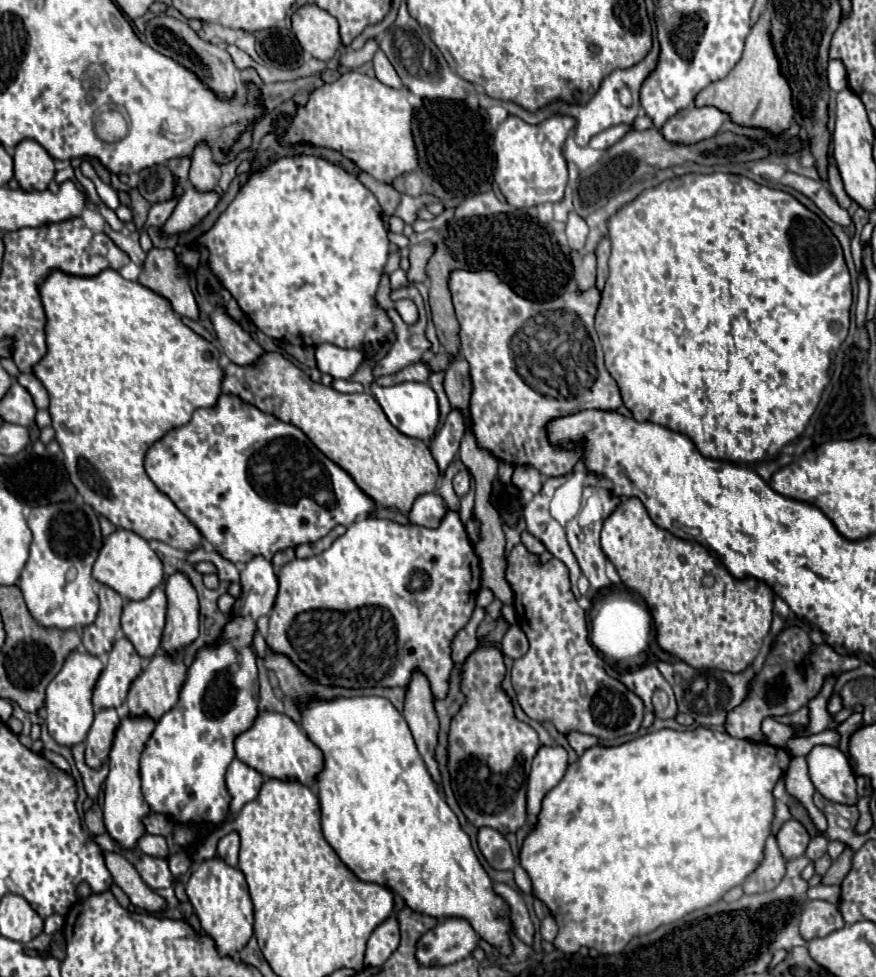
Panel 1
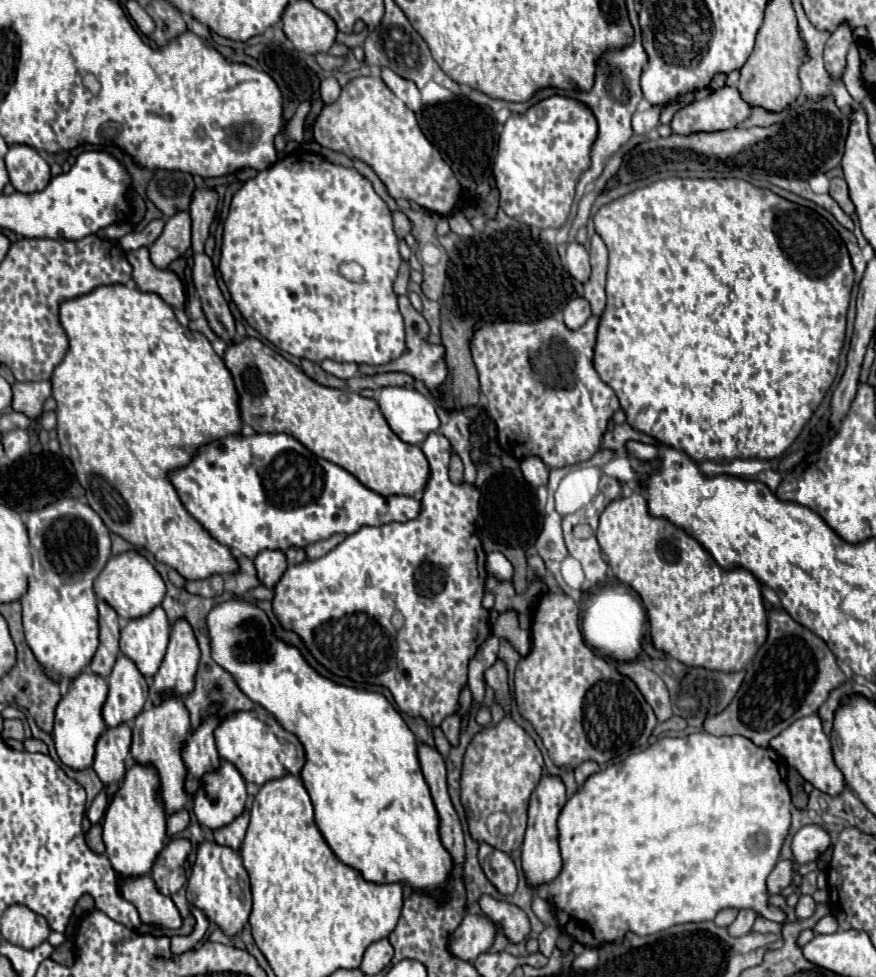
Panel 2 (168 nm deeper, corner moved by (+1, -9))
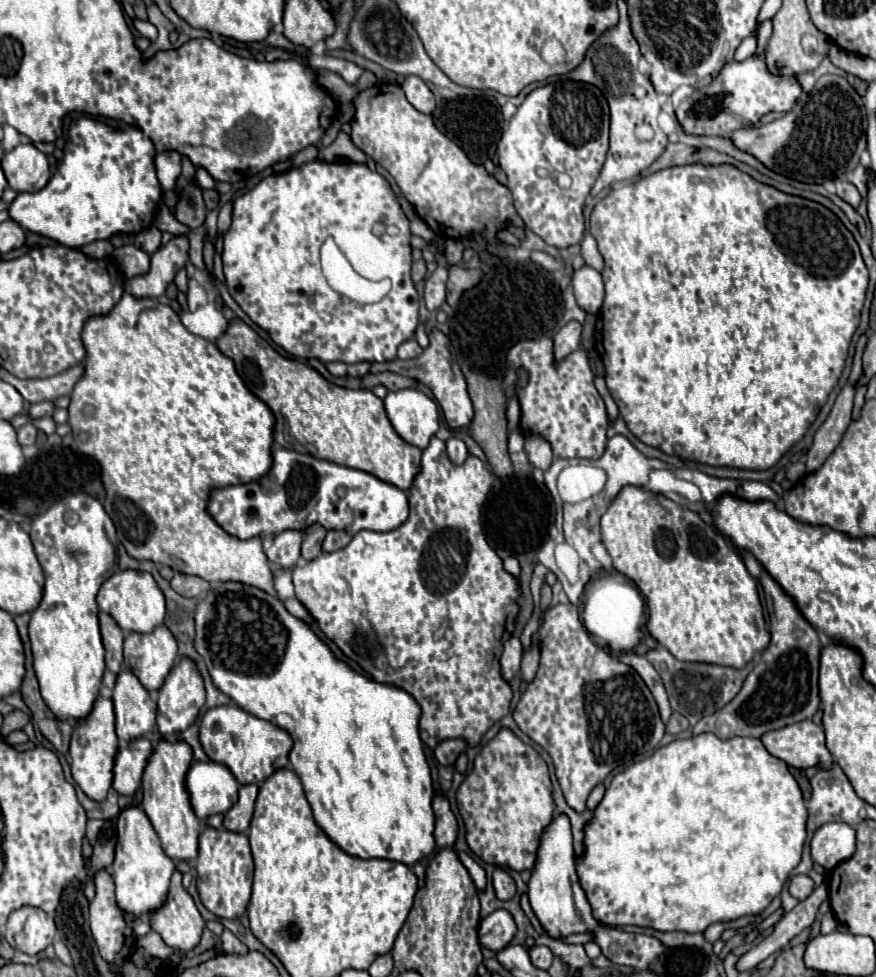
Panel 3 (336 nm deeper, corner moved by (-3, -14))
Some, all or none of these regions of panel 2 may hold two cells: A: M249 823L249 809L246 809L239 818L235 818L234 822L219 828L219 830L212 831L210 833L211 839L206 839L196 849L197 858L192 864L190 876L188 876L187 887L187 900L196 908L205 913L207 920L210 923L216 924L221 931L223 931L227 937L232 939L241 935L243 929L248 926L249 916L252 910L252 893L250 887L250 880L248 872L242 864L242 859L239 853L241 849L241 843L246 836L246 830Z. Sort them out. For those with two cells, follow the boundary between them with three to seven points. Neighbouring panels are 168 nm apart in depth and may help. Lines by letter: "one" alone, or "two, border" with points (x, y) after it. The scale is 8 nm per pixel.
A: two, border (210, 839), (221, 845), (226, 845), (238, 853)

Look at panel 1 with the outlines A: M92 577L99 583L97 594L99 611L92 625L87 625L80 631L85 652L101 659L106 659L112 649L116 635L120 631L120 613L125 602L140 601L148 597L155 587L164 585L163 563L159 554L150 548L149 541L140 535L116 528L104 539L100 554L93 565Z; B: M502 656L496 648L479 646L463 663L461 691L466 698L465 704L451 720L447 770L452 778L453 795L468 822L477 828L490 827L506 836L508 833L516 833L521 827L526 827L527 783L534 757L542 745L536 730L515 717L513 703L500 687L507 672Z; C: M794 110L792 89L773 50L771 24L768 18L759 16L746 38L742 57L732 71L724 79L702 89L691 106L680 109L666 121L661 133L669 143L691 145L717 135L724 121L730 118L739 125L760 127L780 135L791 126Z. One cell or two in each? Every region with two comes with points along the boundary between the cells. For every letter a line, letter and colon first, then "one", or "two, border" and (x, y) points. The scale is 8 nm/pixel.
A: two, border (99, 584), (106, 584), (113, 588), (125, 601)
B: one
C: two, border (693, 104), (698, 106), (710, 104), (723, 110), (729, 117)

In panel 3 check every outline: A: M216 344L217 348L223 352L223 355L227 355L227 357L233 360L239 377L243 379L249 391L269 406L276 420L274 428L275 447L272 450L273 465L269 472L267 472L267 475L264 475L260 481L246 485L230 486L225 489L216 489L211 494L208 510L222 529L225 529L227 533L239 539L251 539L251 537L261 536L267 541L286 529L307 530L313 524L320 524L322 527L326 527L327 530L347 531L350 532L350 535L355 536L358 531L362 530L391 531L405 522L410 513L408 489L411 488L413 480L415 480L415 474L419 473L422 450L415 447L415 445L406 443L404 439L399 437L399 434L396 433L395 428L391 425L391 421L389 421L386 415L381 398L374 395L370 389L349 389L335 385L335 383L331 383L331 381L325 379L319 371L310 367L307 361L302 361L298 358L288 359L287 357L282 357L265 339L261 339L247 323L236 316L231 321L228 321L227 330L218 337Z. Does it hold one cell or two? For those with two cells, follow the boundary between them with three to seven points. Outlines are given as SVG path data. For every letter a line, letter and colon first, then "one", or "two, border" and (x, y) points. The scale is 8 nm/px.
A: two, border (275, 446), (289, 448), (317, 458), (365, 470), (407, 492)

